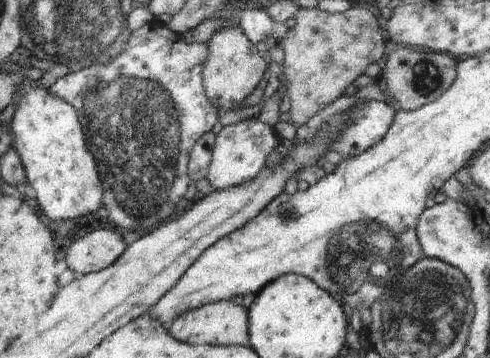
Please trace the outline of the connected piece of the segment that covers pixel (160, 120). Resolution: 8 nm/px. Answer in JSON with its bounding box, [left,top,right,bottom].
[48,19,221,236]

